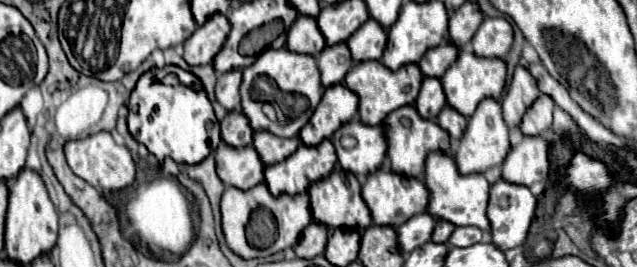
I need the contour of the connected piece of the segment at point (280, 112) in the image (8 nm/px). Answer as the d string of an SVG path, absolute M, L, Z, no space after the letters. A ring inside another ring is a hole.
M286 47L266 49L262 55L258 55L258 59L250 67L242 69L242 73L244 73L244 81L240 87L240 95L242 95L244 115L250 119L250 125L254 131L268 129L278 137L296 137L312 117L324 93L324 87L320 85L320 71L316 65L316 57L308 53L292 53ZM264 101L270 101L276 105L274 121L270 121L262 113Z

